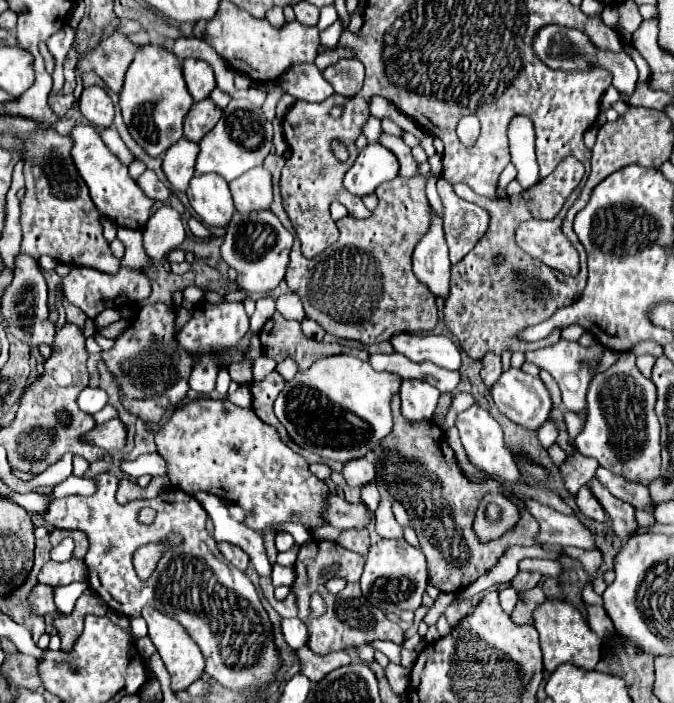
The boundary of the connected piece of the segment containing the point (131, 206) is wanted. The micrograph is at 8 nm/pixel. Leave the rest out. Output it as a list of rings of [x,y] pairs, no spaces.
[[[76,126],[70,136],[74,138],[72,158],[76,162],[76,168],[80,170],[80,176],[90,188],[90,196],[96,208],[118,226],[144,228],[152,214],[154,200],[140,190],[140,186],[128,174],[128,168],[108,150],[108,146],[102,142],[100,134],[92,126]]]

